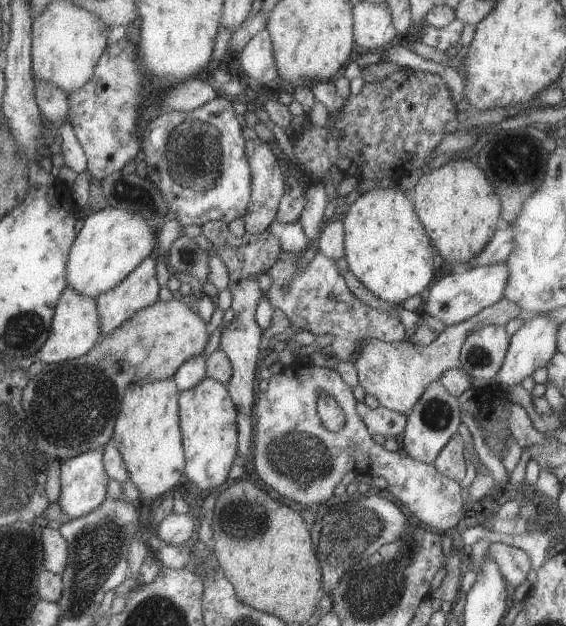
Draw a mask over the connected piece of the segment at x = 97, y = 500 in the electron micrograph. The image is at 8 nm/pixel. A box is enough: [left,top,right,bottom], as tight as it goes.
[57,448,109,519]

